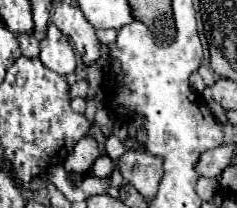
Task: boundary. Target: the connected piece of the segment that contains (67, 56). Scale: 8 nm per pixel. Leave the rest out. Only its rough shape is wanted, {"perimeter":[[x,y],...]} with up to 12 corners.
{"perimeter":[[51,22],[41,42],[41,62],[67,76],[75,52],[67,36]]}

